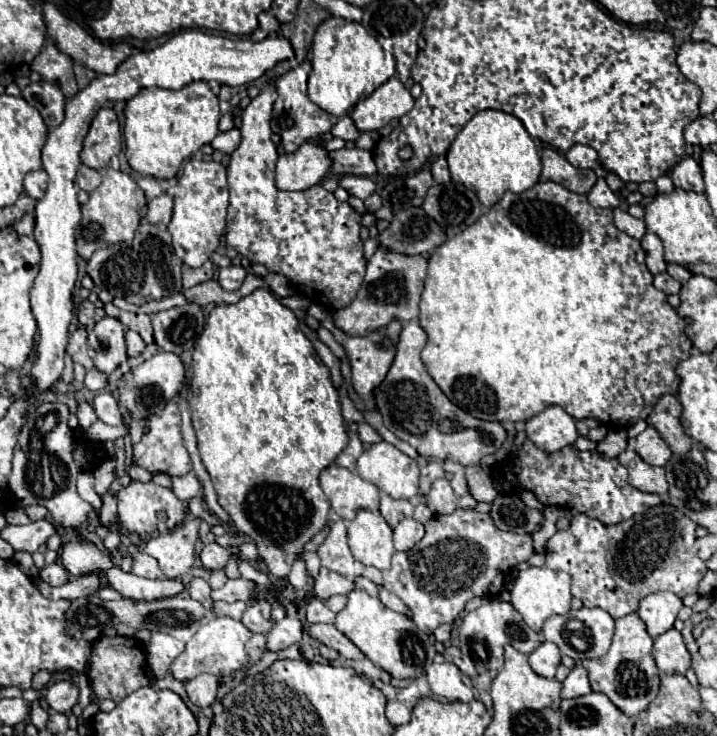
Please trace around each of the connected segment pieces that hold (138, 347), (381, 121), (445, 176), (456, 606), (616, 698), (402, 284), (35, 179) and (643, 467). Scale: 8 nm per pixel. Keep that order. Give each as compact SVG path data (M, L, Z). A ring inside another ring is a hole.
M126 329L126 345L128 345L128 357L138 357L146 349L146 343L142 341L142 337L130 329Z
M394 75L380 85L370 97L358 101L350 113L358 131L378 131L392 119L400 119L414 105L410 91Z
M445 156L438 157L434 163L432 163L432 175L434 175L434 181L436 183L450 183L450 171L448 171L448 163Z
M456 509L452 515L436 515L426 523L426 535L404 553L394 553L392 567L382 571L384 587L400 597L414 613L414 623L428 635L442 623L452 623L466 601L496 595L504 579L518 563L534 553L532 537L500 531L488 513Z
M636 613L616 619L616 633L614 633L608 653L600 659L582 661L582 665L590 673L592 691L600 691L600 693L608 695L610 701L620 711L624 711L628 717L636 717L658 695L660 671L652 657L652 637L646 633L646 625L640 621L640 617Z
M378 247L372 259L368 261L368 271L364 283L352 301L350 307L338 309L332 313L334 323L350 335L368 335L380 327L386 327L390 321L412 321L418 319L418 303L424 289L428 257L426 255L402 255L386 247Z
M42 169L30 171L30 173L24 177L24 189L26 189L26 193L28 193L30 197L34 197L34 199L44 197L46 179L48 179L48 175L46 175Z
M626 449L618 455L618 461L628 469L628 481L632 487L644 493L668 493L668 481L664 467L652 467L640 459L640 455L634 449Z

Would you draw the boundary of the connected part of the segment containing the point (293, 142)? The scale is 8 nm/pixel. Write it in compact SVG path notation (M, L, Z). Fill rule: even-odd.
M296 67L296 69L290 69L286 75L278 77L276 79L276 93L278 93L278 99L274 103L274 117L272 117L272 131L278 133L282 137L282 143L284 143L284 149L288 153L294 153L304 141L308 141L310 137L316 137L320 139L322 133L328 133L338 117L326 113L324 109L320 109L318 105L314 105L310 99L308 99L308 93L306 93L306 71L302 67Z

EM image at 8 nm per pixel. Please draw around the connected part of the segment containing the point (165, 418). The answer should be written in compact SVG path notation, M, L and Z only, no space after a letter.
M170 401L160 413L150 417L150 429L142 435L142 441L134 445L134 463L148 471L162 471L172 475L186 475L192 471L192 459L188 449L184 447L182 431L180 431L180 409L176 401Z

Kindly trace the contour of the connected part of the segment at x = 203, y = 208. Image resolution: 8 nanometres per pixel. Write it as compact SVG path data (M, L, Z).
M188 159L184 163L184 171L182 177L178 179L178 185L184 189L184 193L180 197L174 197L174 215L168 225L168 231L172 235L172 245L176 255L186 265L200 267L216 251L226 227L226 215L230 205L226 169L216 161Z

